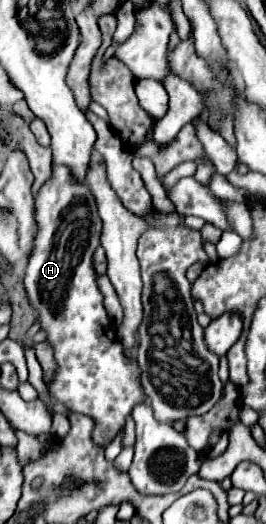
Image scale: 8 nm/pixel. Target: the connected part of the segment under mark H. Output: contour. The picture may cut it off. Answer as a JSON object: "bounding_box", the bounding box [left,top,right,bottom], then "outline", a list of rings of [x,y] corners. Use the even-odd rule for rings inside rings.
{"bounding_box":[24,168,146,448],"outline":[[[52,168],[46,188],[36,196],[36,236],[24,288],[54,352],[56,372],[48,382],[50,396],[70,412],[90,416],[94,420],[92,442],[106,448],[124,428],[132,408],[146,400],[146,394],[140,384],[138,362],[134,356],[130,360],[124,354],[96,286],[92,252],[98,246],[102,220],[98,220],[94,196],[84,184],[70,184],[68,178],[66,168]]]}

